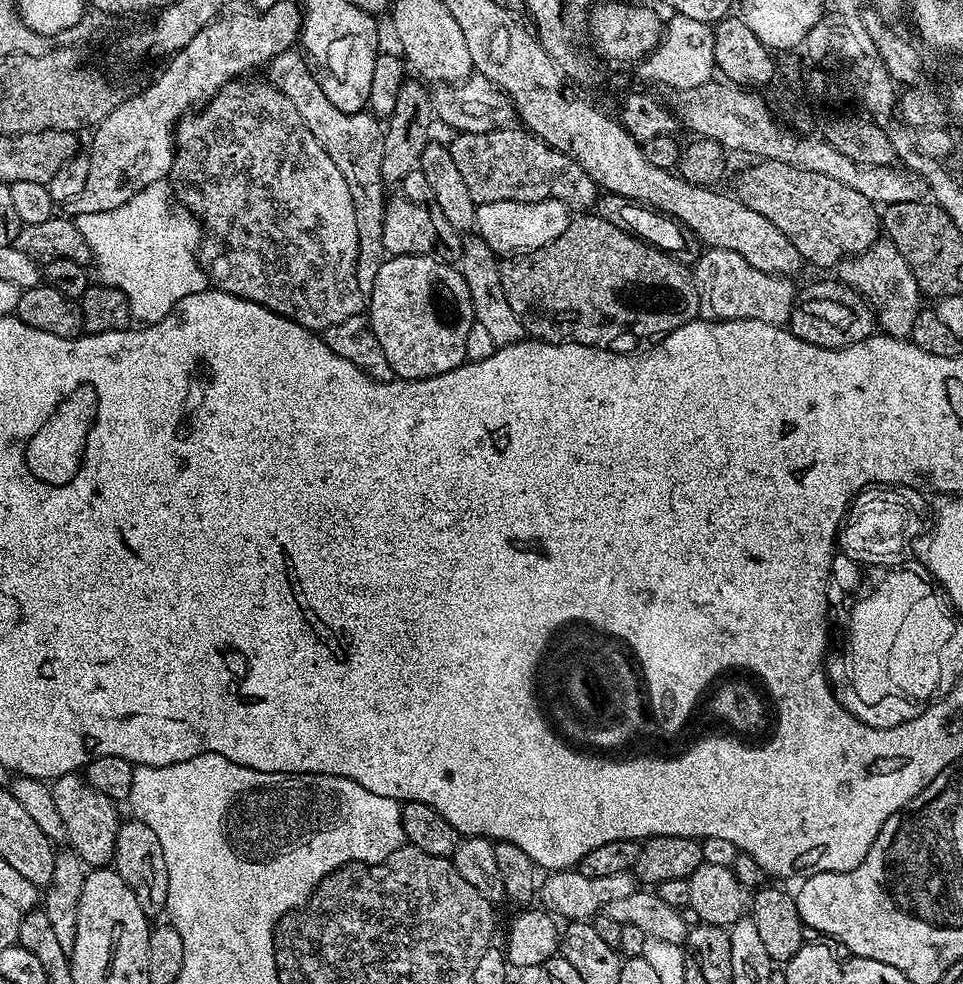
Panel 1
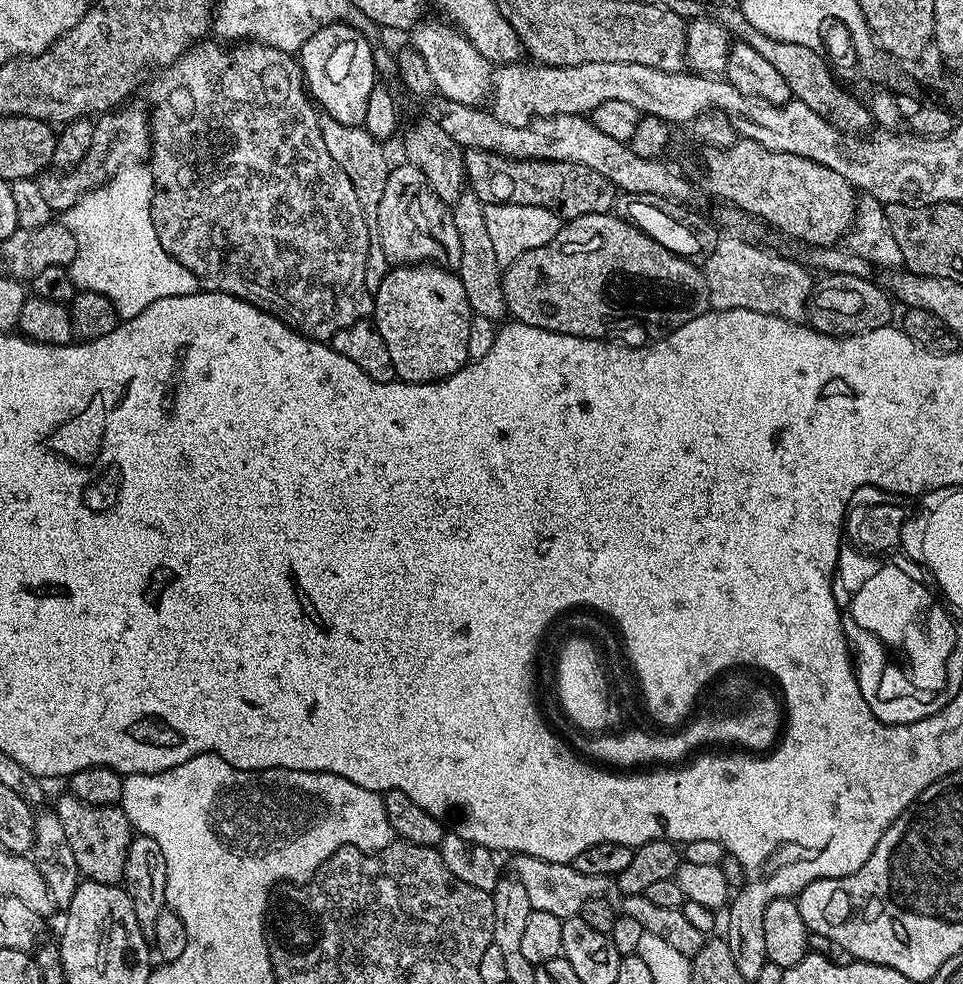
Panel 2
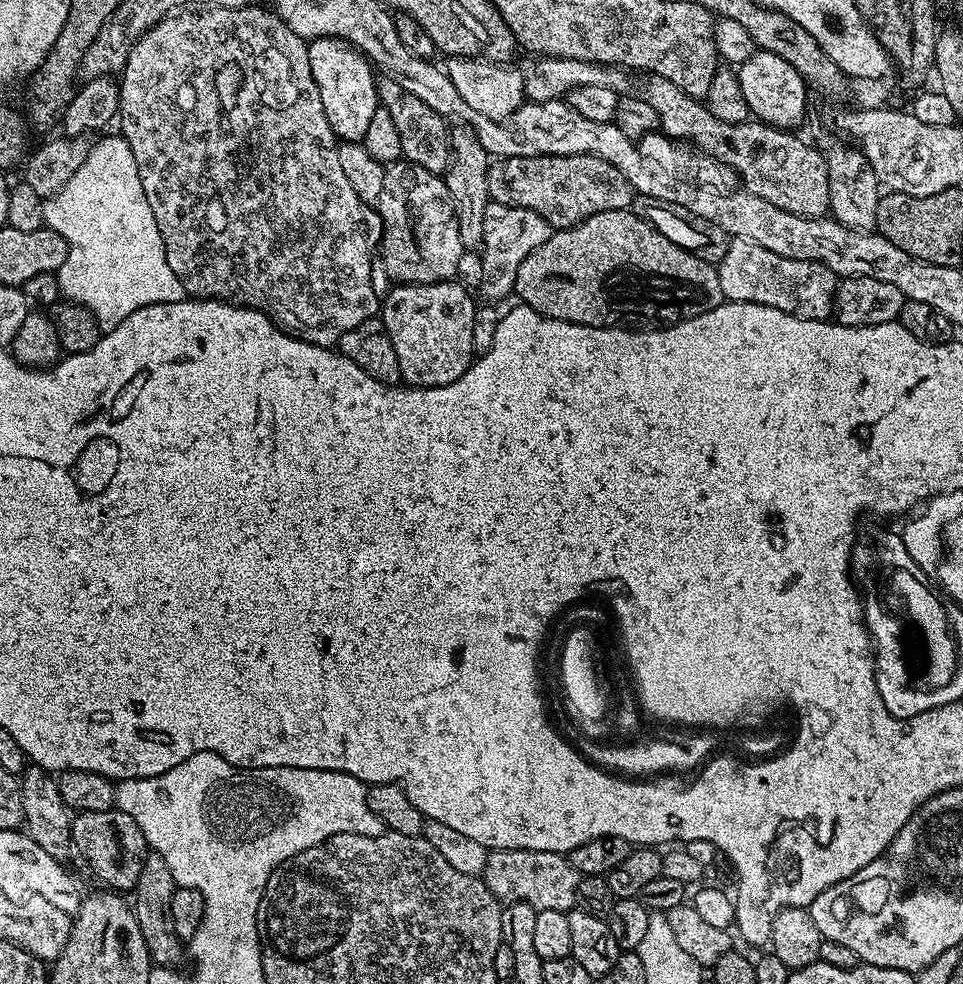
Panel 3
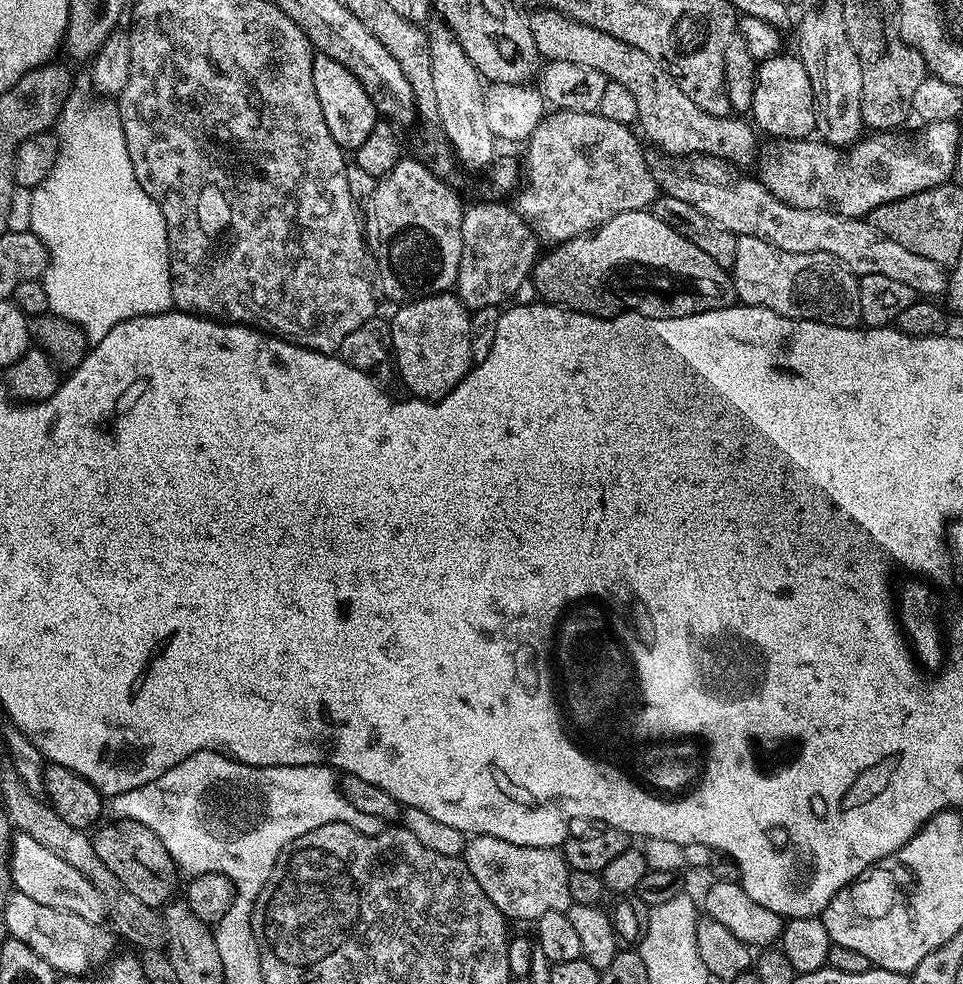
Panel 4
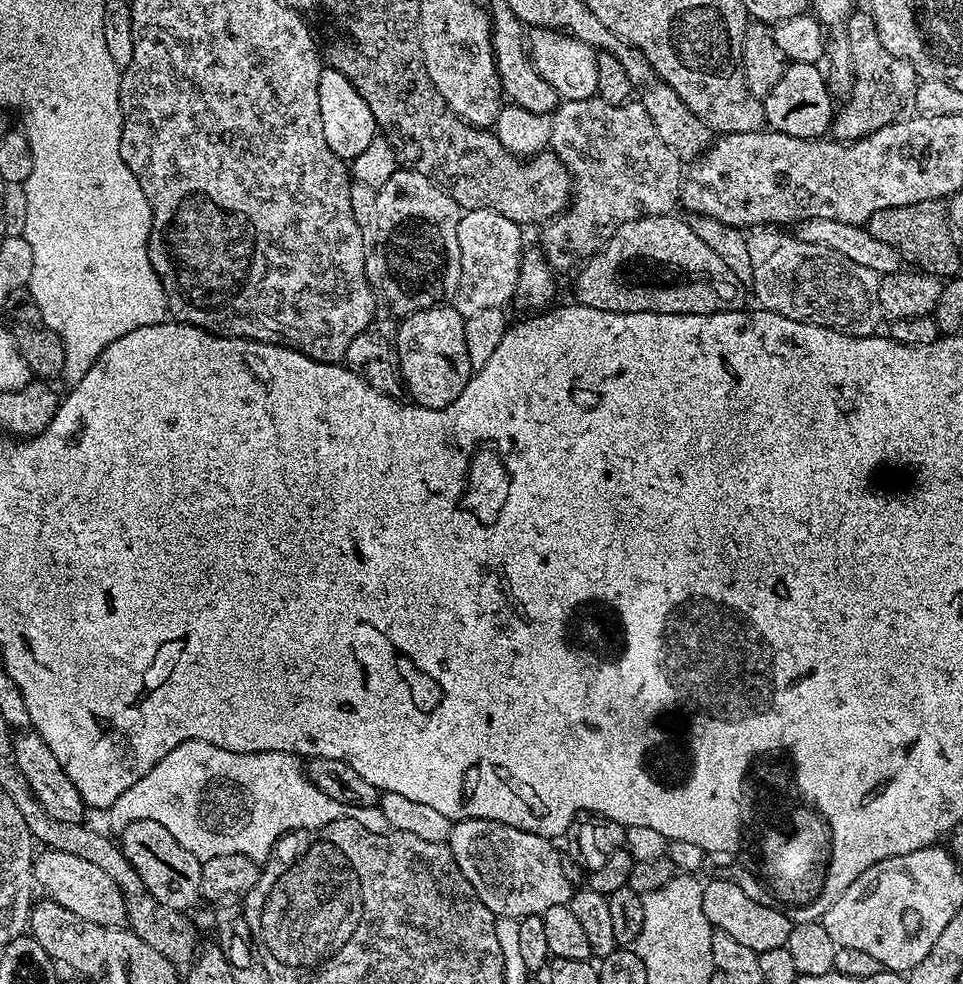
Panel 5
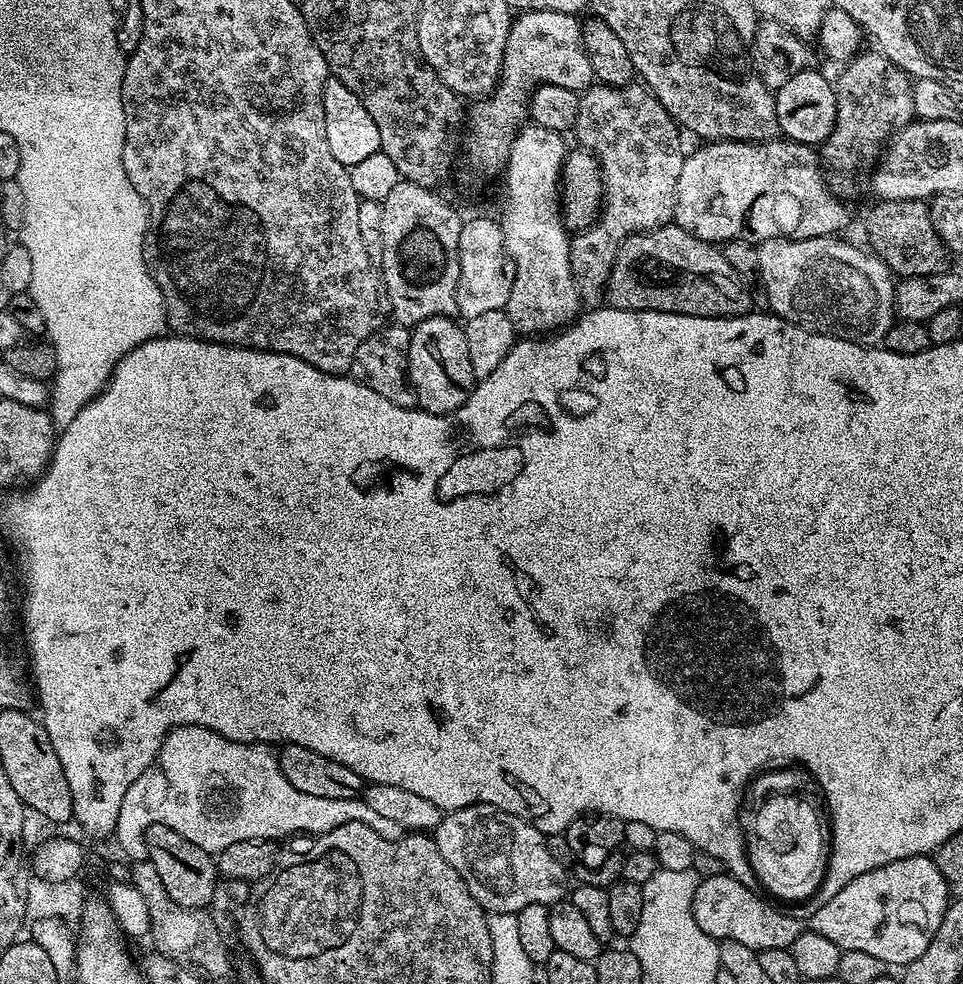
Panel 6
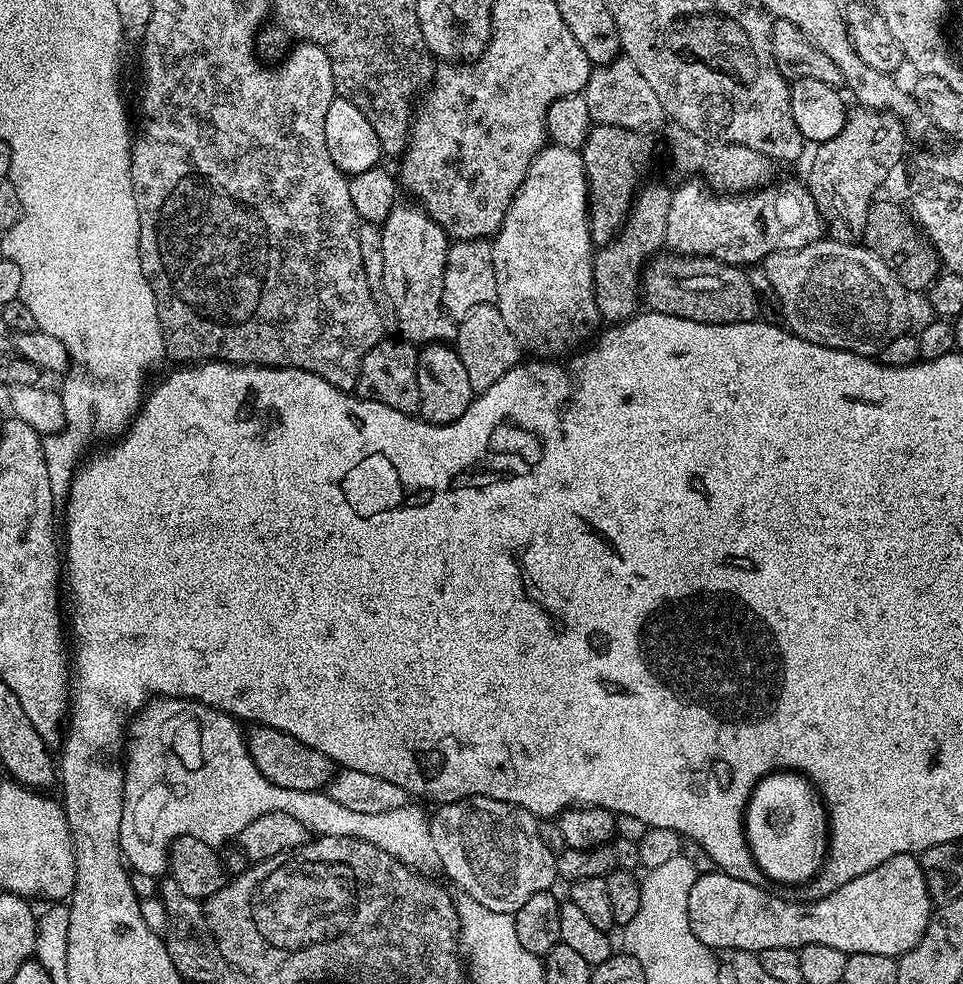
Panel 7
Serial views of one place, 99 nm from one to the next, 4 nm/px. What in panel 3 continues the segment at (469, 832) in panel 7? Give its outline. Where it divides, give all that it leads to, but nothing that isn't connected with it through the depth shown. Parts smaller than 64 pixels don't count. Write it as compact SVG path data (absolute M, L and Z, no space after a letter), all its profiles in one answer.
M501 848L488 853L488 861L482 873L484 885L501 902L513 904L521 900L537 910L558 910L568 912L577 907L576 891L580 873L568 861L567 855L559 852L538 850L510 850Z

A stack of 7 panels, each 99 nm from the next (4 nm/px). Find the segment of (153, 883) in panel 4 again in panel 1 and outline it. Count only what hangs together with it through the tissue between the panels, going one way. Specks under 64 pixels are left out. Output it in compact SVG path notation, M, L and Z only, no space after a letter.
M71 772L51 781L54 806L58 806L58 814L62 818L62 826L71 851L85 865L92 868L103 868L113 863L116 854L116 835L122 823L122 816L116 813L117 805L106 794L88 787L83 775Z

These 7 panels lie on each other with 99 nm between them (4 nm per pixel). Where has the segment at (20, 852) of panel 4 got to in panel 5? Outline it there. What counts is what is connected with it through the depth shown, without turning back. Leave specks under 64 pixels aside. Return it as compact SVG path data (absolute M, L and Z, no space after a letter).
M44 850L35 857L34 875L36 883L45 888L47 899L60 904L66 910L78 914L86 922L94 922L107 928L122 928L128 923L128 911L124 895L119 886L94 862L86 862L86 858L78 858L74 854Z

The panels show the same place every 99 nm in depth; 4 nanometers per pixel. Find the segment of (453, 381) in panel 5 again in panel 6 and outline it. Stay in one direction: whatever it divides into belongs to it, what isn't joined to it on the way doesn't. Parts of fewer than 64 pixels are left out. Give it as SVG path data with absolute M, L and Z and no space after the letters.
M435 316L418 322L408 337L408 382L416 395L417 405L435 416L449 416L466 402L466 398L478 383L474 366L470 366L470 350L466 350L466 334L463 327L450 316Z

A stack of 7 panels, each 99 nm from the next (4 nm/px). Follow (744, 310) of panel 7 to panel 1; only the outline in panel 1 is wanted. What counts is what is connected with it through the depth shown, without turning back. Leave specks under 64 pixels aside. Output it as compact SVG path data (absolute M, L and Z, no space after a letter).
M580 214L577 218L569 219L566 230L562 230L562 234L558 234L558 238L554 238L554 242L550 242L546 246L536 248L532 252L523 254L512 254L507 257L500 265L500 273L502 274L502 290L506 290L506 302L510 302L510 310L514 310L514 314L518 314L518 318L522 322L525 333L529 337L538 340L550 340L554 344L595 344L597 346L608 342L612 336L612 316L616 319L616 324L620 328L629 328L636 336L656 336L652 338L660 338L669 332L678 330L684 324L689 324L691 320L697 319L700 310L700 289L696 287L696 281L693 273L683 264L673 253L656 248L647 241L635 236L632 232L619 228L618 225L612 224L605 220L599 214Z

